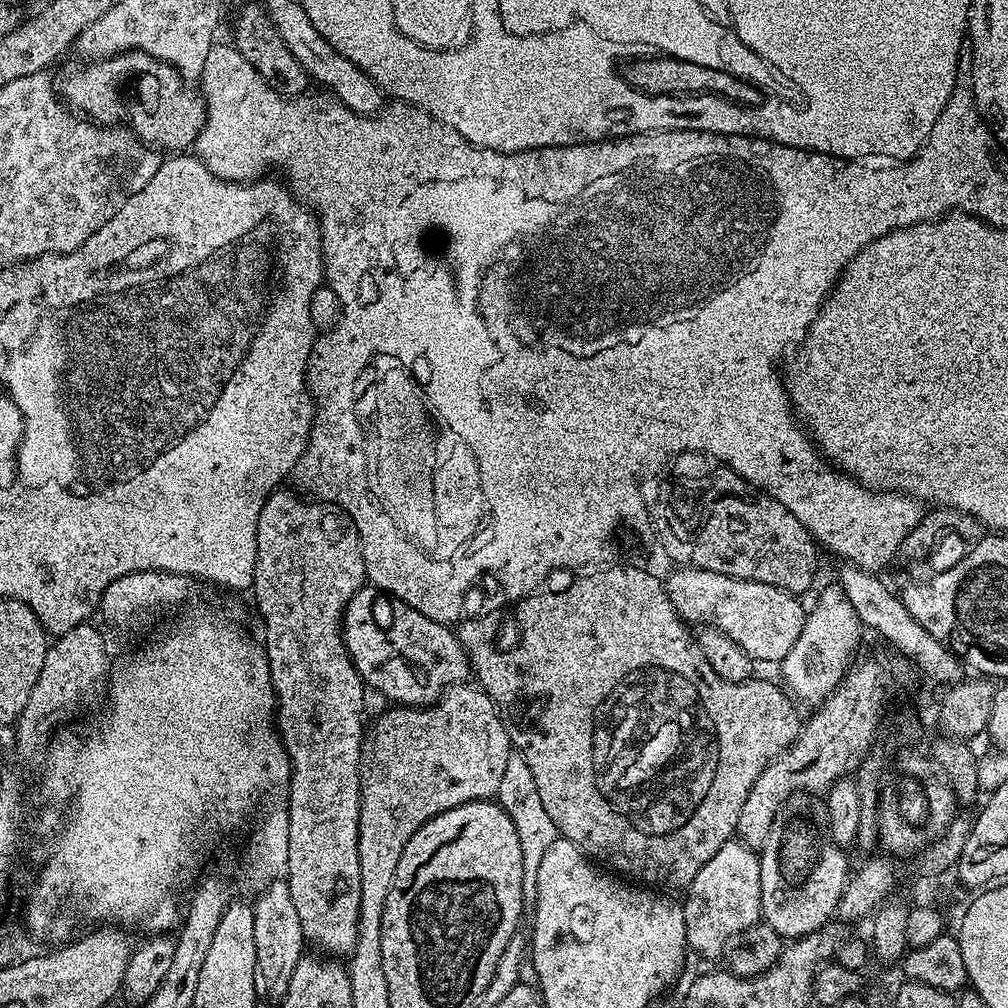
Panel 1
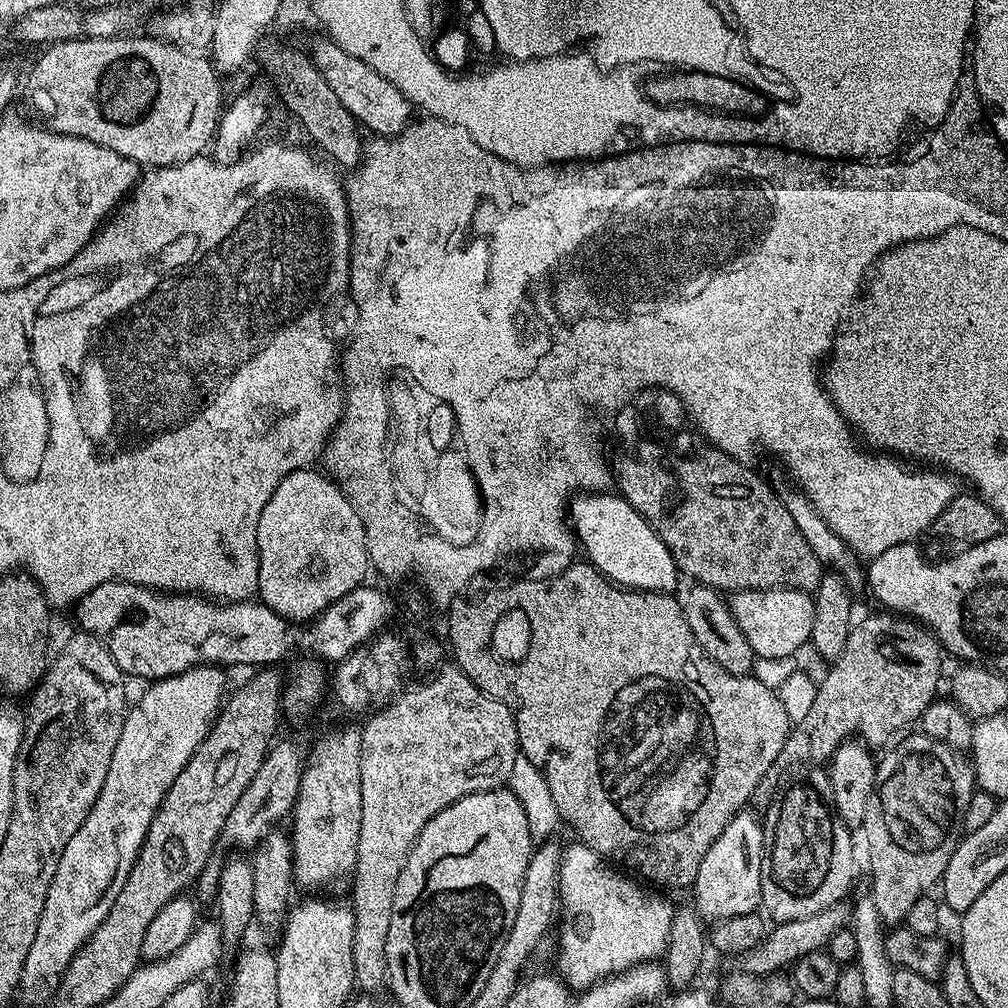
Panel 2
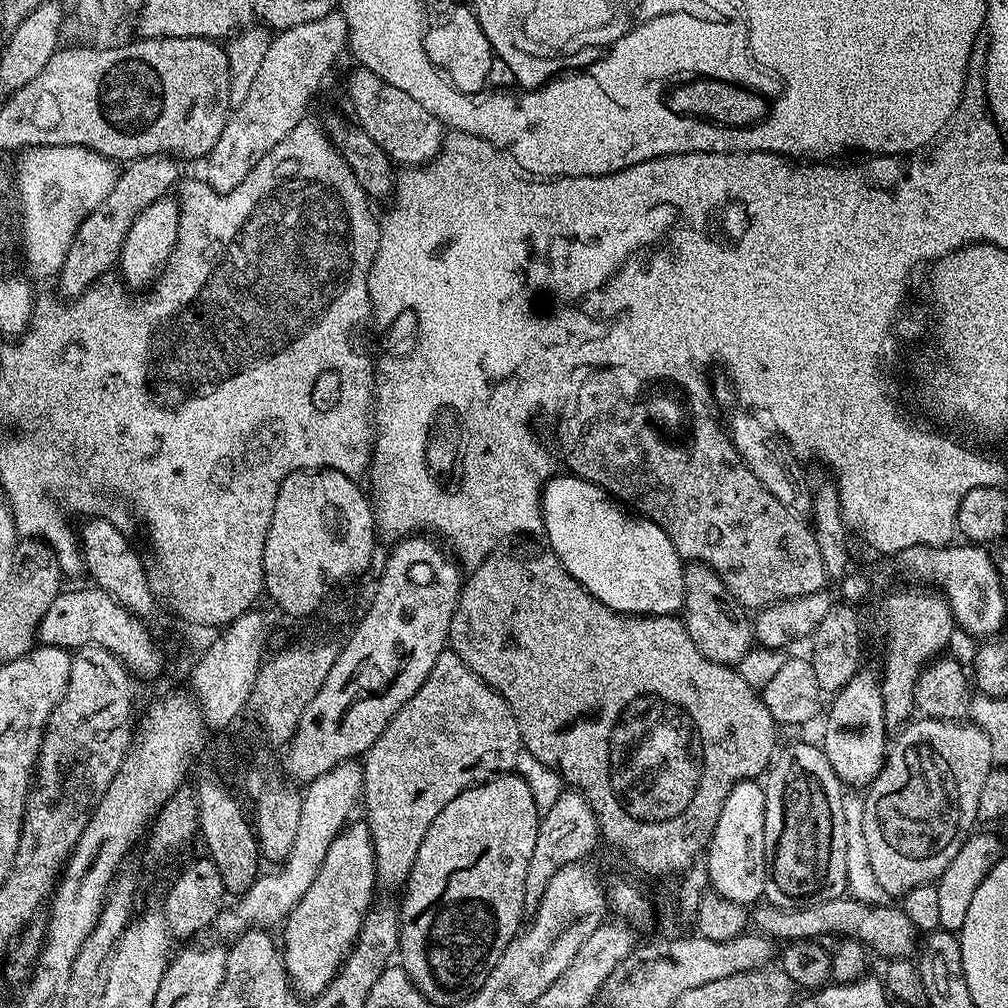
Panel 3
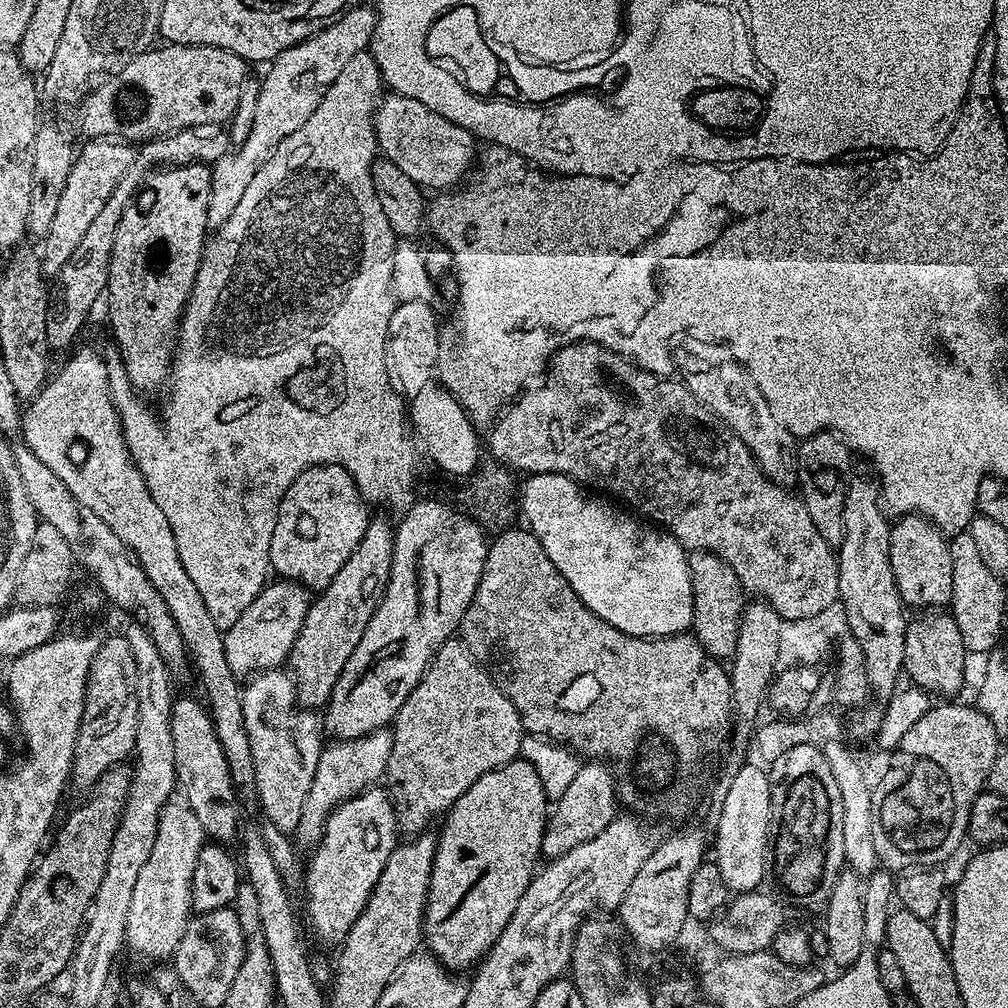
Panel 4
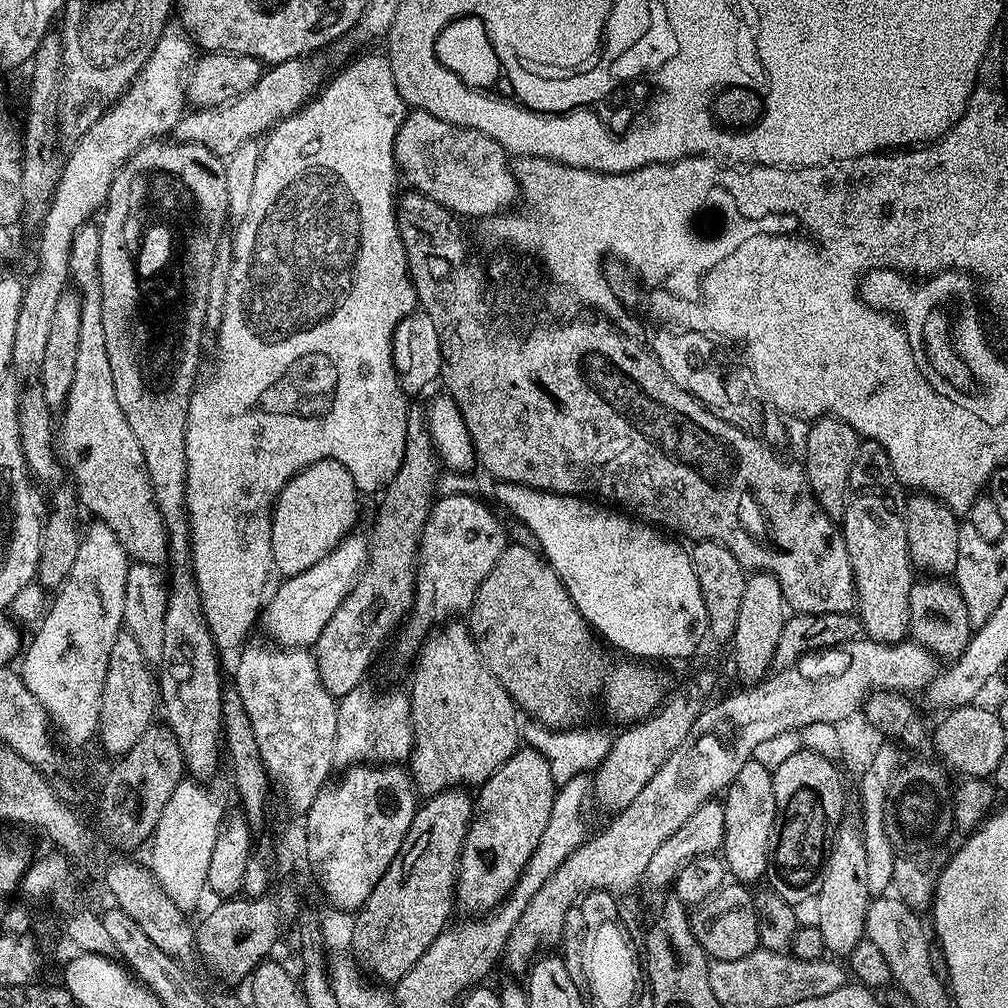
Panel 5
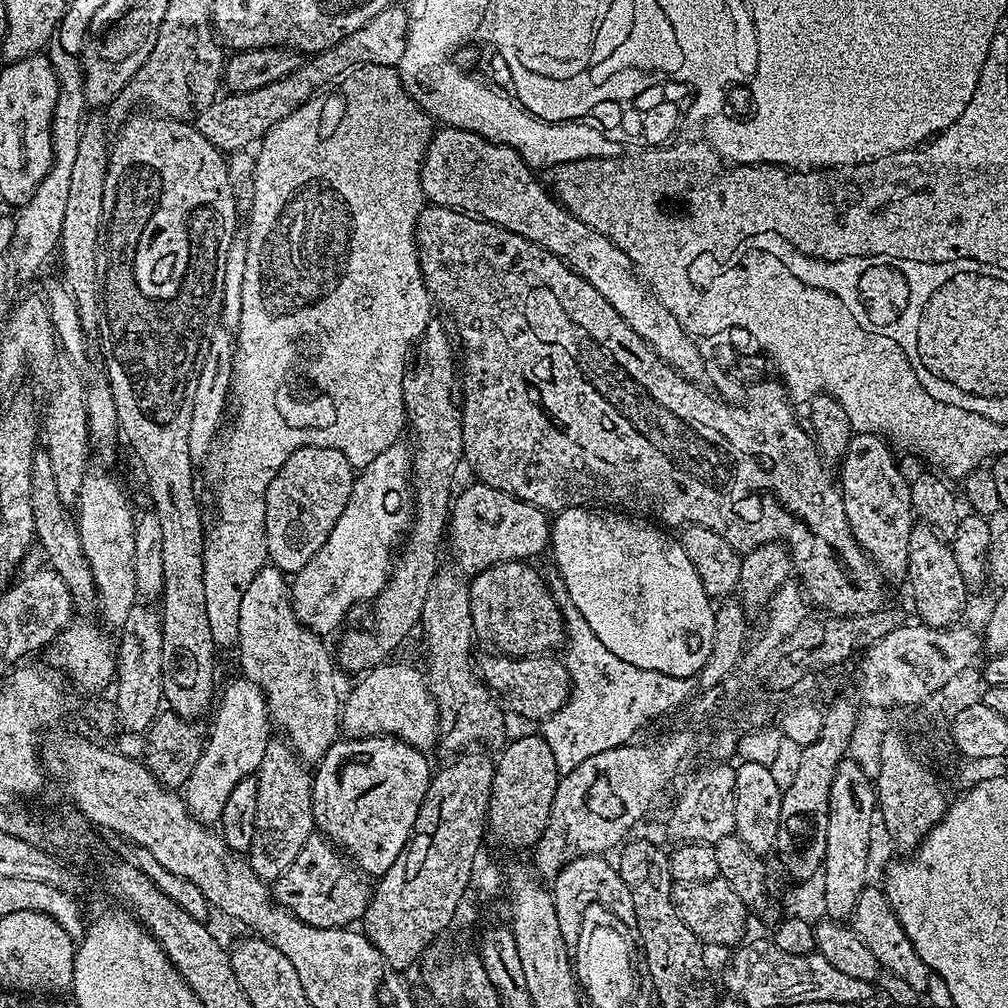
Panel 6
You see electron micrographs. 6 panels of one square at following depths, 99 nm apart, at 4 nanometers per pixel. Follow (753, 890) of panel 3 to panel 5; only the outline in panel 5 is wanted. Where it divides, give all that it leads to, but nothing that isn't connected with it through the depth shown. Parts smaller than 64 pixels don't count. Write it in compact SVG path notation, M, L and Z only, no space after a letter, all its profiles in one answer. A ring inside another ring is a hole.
M754 759L748 760L727 788L722 803L726 814L722 859L727 875L733 881L752 886L755 880L763 881L770 868L776 826L772 772Z

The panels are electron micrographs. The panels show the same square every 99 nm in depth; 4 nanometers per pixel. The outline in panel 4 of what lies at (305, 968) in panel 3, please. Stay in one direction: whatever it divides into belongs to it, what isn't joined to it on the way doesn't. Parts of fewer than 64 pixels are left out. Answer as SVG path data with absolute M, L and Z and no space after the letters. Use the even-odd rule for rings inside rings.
M373 786L342 802L328 816L322 838L311 849L312 861L306 864L306 891L308 890L308 920L320 940L343 941L344 935L354 926L358 914L366 906L386 862L398 843L396 805L387 787Z

